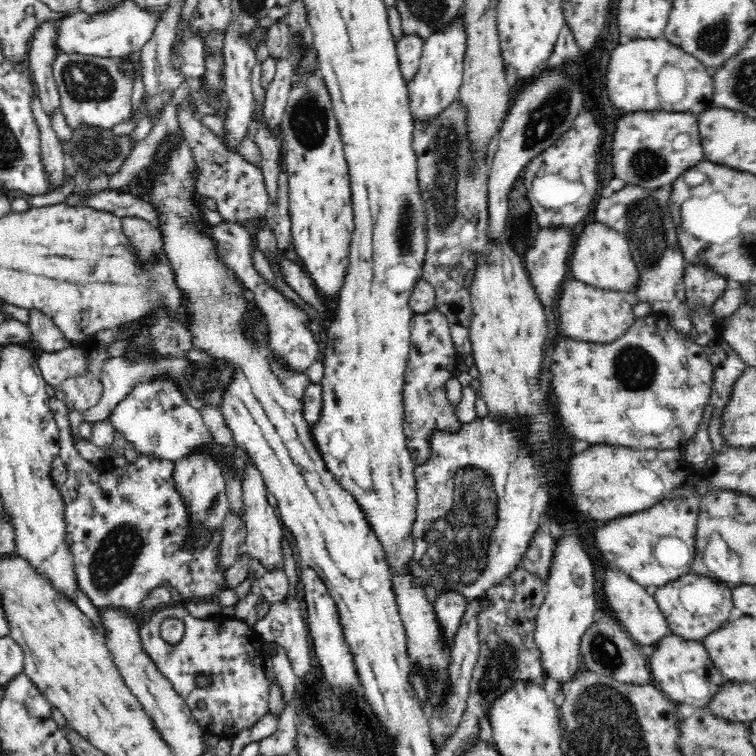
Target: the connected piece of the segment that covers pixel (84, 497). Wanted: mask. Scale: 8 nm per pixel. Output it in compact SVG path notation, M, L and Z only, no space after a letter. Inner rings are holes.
M50 396L52 411L59 430L59 456L68 470L68 479L58 486L64 503L66 548L71 556L78 587L95 607L116 605L136 613L139 602L152 590L165 586L182 598L205 598L226 589L226 569L220 563L222 527L198 525L190 507L174 481L174 461L138 452L138 458L126 466L108 464L103 473L93 472L95 463L82 458L74 444L68 410L58 396Z

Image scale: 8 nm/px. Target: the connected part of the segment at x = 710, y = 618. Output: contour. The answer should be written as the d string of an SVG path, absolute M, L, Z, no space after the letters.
M696 574L682 575L680 580L669 582L662 588L658 587L654 593L660 610L668 618L668 624L676 636L690 638L690 640L704 640L706 636L722 628L730 620L734 601L732 600L732 587L725 582Z

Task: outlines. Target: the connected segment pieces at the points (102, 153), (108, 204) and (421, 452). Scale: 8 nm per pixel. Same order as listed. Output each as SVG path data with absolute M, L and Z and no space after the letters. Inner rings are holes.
M80 123L72 127L72 138L60 140L59 147L63 156L72 156L75 161L75 168L88 174L88 178L100 178L100 176L113 177L123 169L123 162L134 150L132 136L116 136L112 127L100 127L100 125L86 125ZM66 142L69 142L66 144Z
M107 188L99 193L90 193L83 199L82 205L94 207L100 213L124 218L124 216L138 216L148 220L155 227L158 226L158 215L150 203L145 202L130 193Z
M438 309L426 314L414 313L410 328L411 347L405 364L402 391L403 430L415 467L430 460L434 433L454 433L462 428L456 405L446 397L446 382L462 359L456 350L451 329L444 313Z

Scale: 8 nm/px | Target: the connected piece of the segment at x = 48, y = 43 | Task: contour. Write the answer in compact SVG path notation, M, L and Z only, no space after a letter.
M46 19L34 27L29 51L27 67L30 69L37 96L42 108L52 116L59 104L59 90L54 79L54 62L61 53L58 47L58 26L60 20Z

